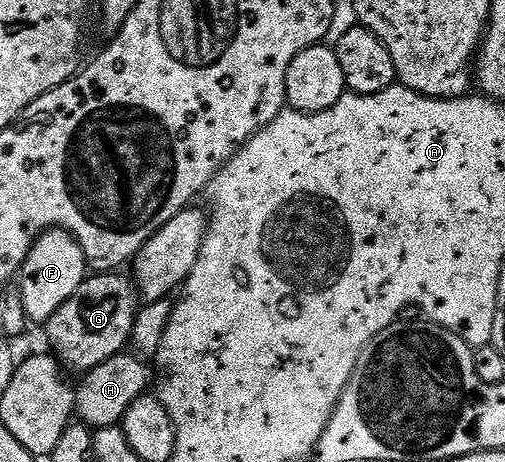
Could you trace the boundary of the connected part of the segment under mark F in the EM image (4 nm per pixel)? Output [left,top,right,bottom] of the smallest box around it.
[20,229,88,323]

